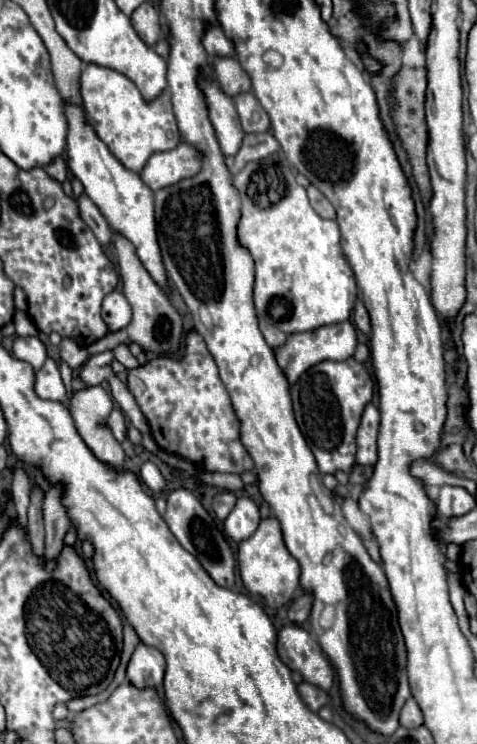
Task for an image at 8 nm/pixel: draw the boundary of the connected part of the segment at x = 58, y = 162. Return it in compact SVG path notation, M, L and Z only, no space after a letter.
M61 157L53 159L53 161L45 167L45 171L47 171L53 179L57 179L59 183L63 183L63 181L67 179L67 165L65 165L65 161L63 161Z

